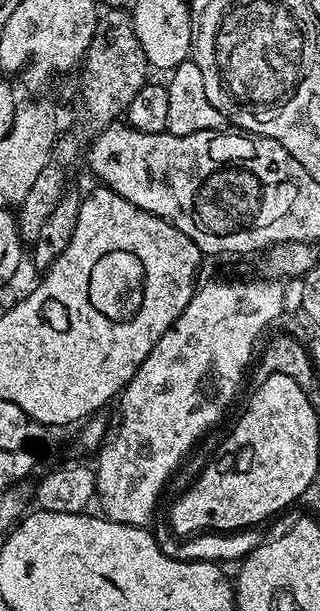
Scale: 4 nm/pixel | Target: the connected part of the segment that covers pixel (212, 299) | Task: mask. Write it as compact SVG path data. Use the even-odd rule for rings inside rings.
M253 278L250 282L209 282L200 287L194 293L193 298L187 304L187 308L175 320L175 324L167 333L159 340L159 344L155 344L155 348L151 348L151 352L147 356L147 360L143 360L143 364L135 372L135 376L128 382L124 390L119 395L119 403L121 402L121 419L117 422L117 431L108 435L107 441L100 447L101 459L95 462L97 472L97 492L96 497L101 498L100 513L106 518L110 518L113 522L119 524L131 524L132 526L148 527L149 517L153 514L153 509L157 506L157 501L161 498L161 489L169 482L169 477L173 474L173 469L184 460L189 454L189 449L212 428L220 416L221 410L225 410L229 406L229 401L237 394L237 385L241 382L241 377L245 374L245 365L252 363L255 358L255 350L253 354L253 345L257 342L257 337L276 320L281 314L281 309L285 306L285 290L277 282L268 282L265 278Z

